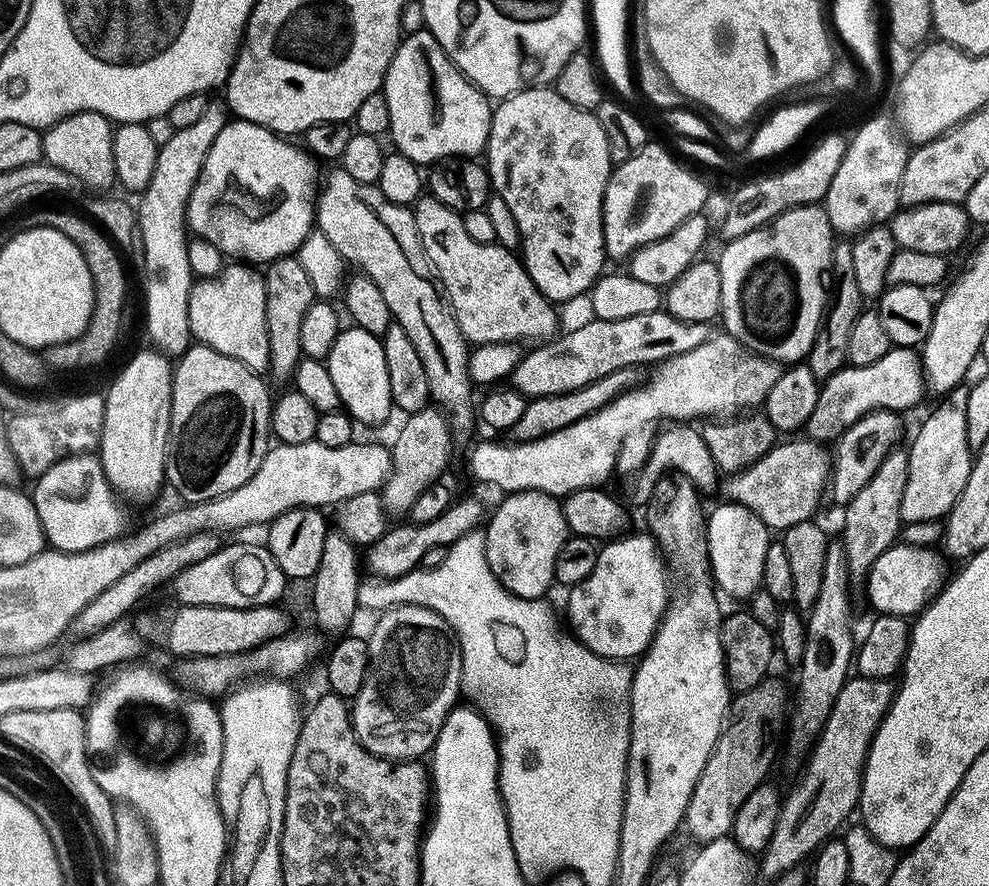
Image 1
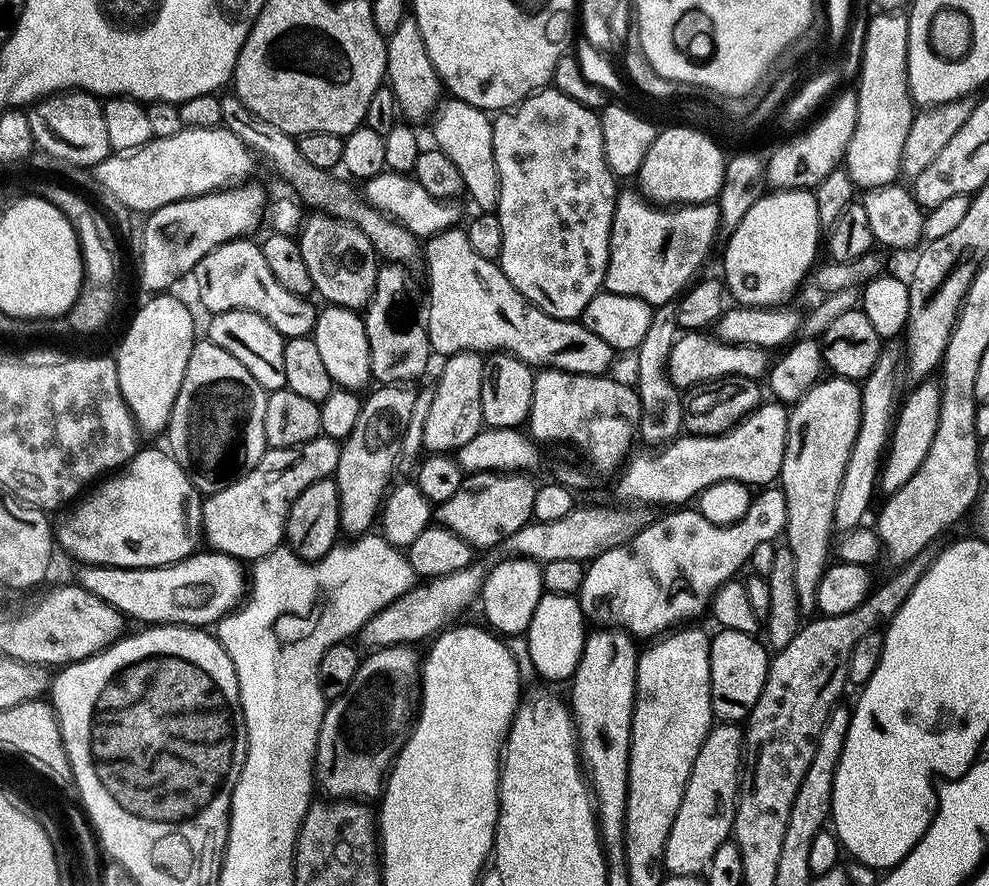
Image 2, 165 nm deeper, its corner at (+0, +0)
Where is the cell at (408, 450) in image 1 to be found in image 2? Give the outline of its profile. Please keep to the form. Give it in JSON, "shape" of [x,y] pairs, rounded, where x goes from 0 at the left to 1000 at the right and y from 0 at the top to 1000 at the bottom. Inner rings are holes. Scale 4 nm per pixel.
{"shape":[[[463,397],[452,403],[448,411],[437,451],[429,463],[427,503],[437,512],[462,509],[489,481],[486,472],[488,401],[481,397]]]}

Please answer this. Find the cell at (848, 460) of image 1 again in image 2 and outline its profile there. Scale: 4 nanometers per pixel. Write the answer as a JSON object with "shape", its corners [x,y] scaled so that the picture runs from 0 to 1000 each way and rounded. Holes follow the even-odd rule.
{"shape":[[[853,426],[837,428],[826,430],[798,464],[796,501],[788,541],[797,574],[793,607],[804,630],[804,668],[813,698],[826,690],[827,658],[839,634],[837,619],[839,598],[843,596],[843,571],[871,474],[871,437]]]}

